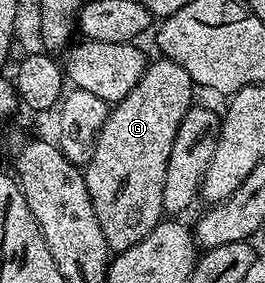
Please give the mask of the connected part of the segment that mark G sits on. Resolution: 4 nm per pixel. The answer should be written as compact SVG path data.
M160 56L157 62L149 61L144 67L140 83L121 102L109 109L108 118L102 124L96 138L94 156L83 167L86 188L92 197L98 224L102 224L102 236L106 236L109 251L119 252L138 244L165 217L162 204L162 188L166 184L166 164L170 160L170 148L174 148L174 136L178 136L178 124L182 116L194 105L194 83L190 72L170 59Z

